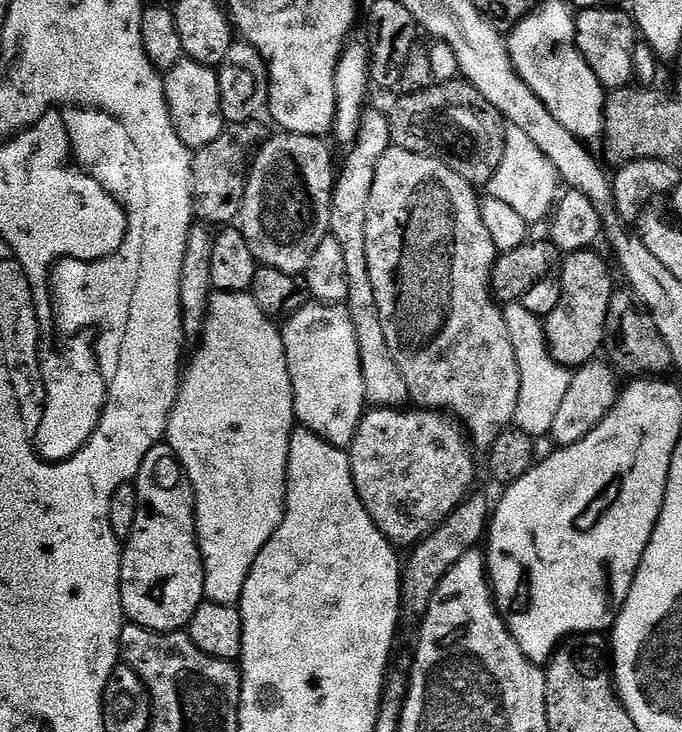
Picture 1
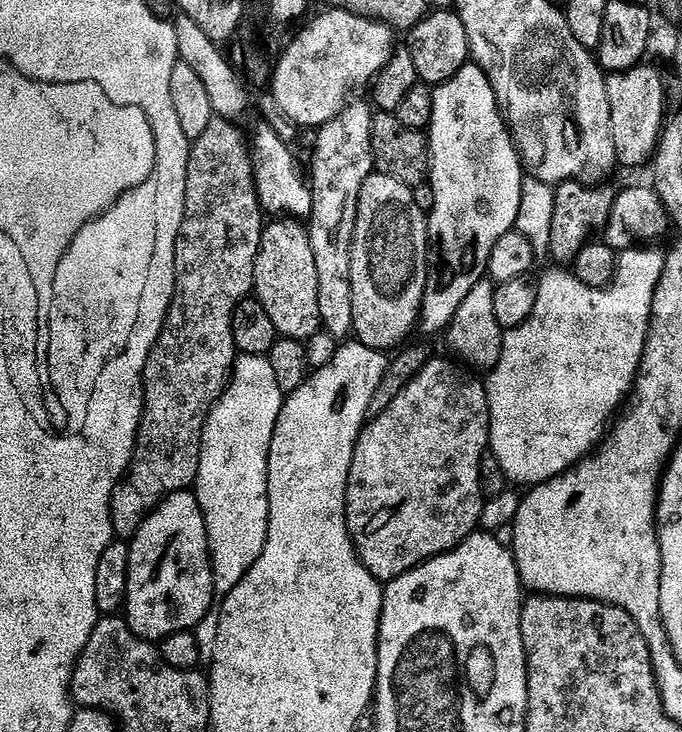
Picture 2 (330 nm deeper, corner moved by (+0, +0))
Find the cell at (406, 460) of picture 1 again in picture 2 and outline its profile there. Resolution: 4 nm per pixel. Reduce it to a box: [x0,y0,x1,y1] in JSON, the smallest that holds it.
[346,359,492,582]

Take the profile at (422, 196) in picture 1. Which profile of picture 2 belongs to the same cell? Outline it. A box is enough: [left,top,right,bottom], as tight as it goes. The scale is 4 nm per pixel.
[350,174,429,350]

